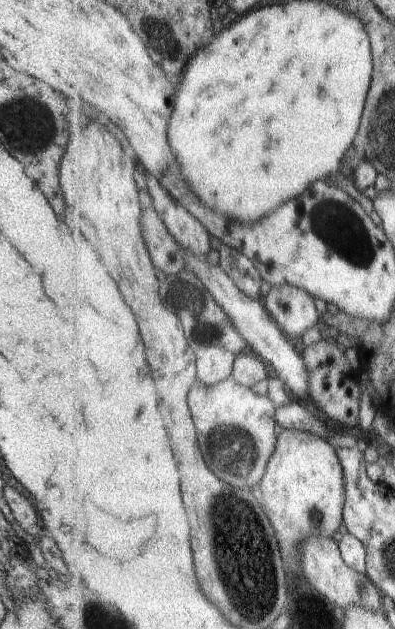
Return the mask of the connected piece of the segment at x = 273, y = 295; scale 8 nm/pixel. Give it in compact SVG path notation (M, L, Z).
M272 285L264 298L266 305L286 334L301 338L305 332L322 322L315 295L292 285Z

